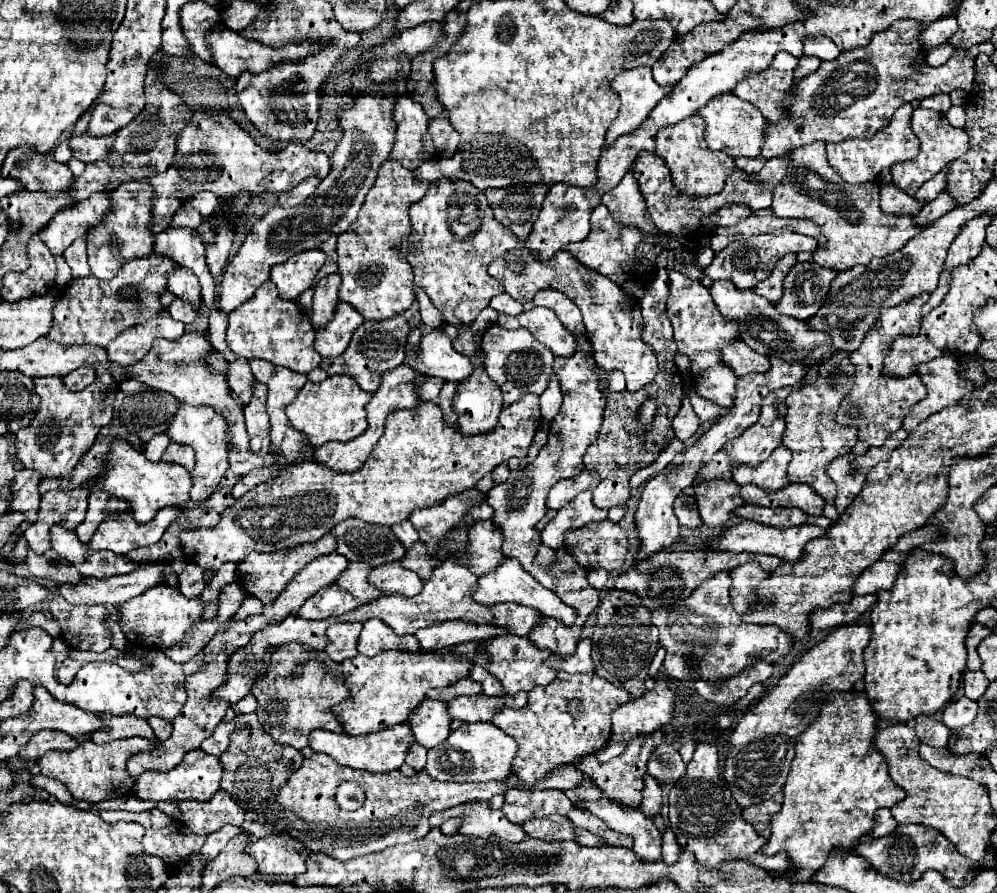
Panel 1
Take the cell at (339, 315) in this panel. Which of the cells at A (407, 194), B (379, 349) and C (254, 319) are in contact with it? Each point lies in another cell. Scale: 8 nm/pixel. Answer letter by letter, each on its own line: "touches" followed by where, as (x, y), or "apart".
A: touches (353, 308)
B: touches (347, 345)
C: touches (314, 346)

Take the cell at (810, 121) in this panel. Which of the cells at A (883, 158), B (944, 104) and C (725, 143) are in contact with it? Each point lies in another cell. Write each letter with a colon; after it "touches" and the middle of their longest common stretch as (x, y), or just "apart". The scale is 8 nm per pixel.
A: touches (875, 133)
B: touches (933, 95)
C: touches (764, 138)

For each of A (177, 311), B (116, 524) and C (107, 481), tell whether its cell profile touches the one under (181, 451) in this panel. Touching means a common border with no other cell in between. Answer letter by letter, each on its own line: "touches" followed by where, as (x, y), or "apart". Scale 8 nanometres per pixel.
A: apart
B: apart
C: touches (177, 464)

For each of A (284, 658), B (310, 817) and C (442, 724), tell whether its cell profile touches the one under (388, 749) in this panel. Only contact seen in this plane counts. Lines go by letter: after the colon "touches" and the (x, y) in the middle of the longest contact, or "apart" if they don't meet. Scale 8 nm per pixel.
A: touches (322, 729)
B: touches (351, 766)
C: touches (412, 730)

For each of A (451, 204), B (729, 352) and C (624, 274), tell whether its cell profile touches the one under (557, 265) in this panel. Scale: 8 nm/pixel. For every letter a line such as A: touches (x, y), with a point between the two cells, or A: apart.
A: touches (493, 261)
B: apart
C: touches (592, 268)

